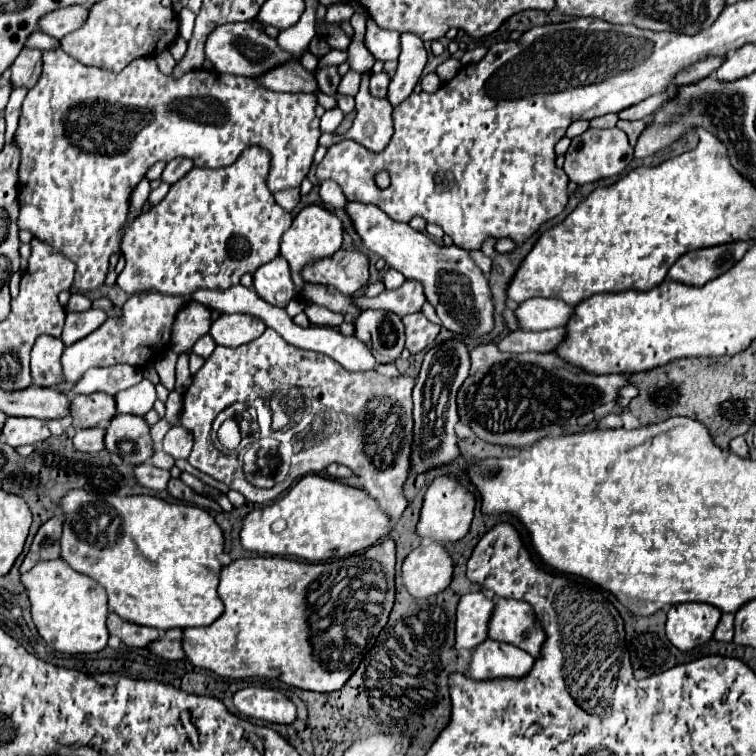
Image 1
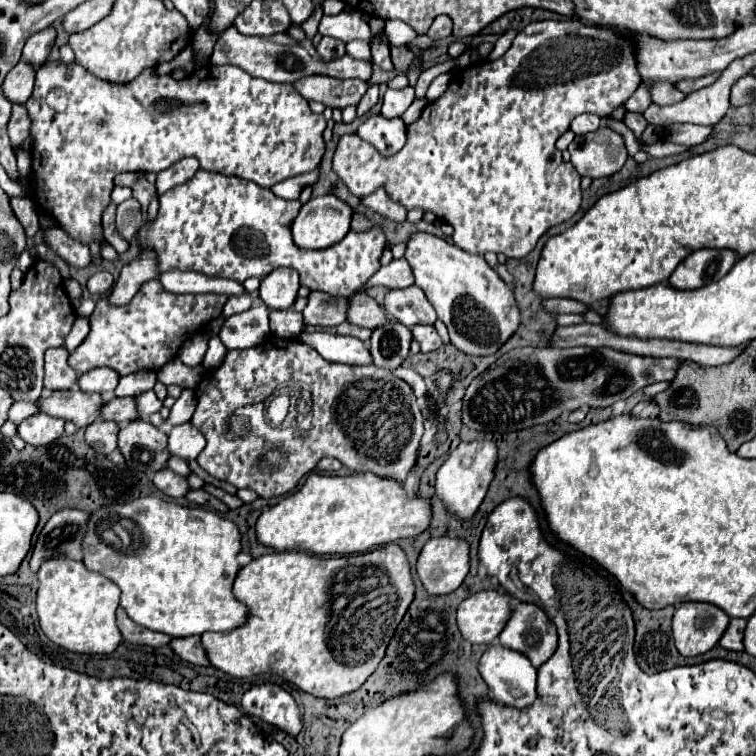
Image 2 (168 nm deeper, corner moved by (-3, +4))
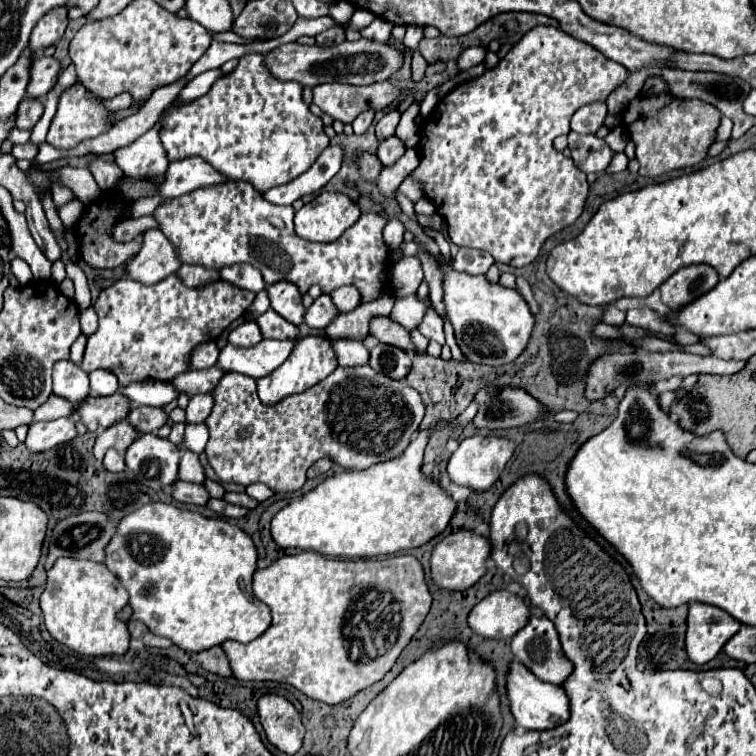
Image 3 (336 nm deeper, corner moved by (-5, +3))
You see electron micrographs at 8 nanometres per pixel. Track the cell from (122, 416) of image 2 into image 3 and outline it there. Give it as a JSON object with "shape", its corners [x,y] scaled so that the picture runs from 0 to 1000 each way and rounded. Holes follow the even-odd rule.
{"shape":[[[173,536],[173,546],[165,552],[184,573],[208,573],[208,567],[221,557],[221,549],[210,538],[184,538]]]}

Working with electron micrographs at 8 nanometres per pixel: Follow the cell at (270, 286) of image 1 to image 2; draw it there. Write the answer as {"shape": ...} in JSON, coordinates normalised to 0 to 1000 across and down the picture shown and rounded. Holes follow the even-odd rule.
{"shape":[[[366,354],[345,370],[343,392],[358,410],[382,410],[393,394],[396,365],[385,354]]]}

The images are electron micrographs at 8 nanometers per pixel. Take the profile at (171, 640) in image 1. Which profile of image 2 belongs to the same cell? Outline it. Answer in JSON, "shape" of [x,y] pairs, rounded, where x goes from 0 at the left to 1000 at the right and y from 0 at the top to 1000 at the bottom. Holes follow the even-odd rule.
{"shape":[[[250,841],[250,844],[231,844],[224,852],[234,868],[239,868],[242,873],[261,878],[261,881],[276,881],[276,870],[271,865],[271,857],[266,852],[263,841]]]}

